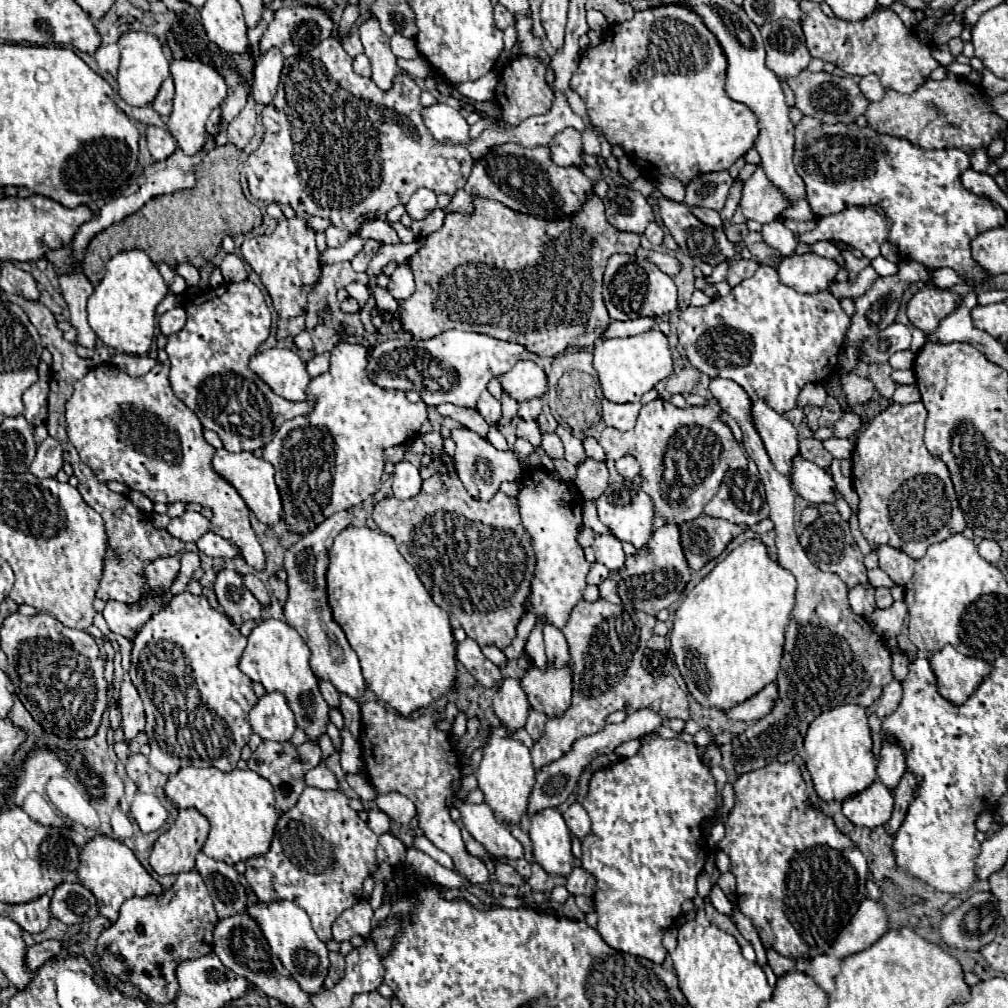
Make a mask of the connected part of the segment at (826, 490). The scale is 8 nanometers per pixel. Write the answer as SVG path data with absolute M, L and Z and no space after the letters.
M801 455L793 459L791 483L795 493L813 505L835 503L835 481L829 471L803 459Z

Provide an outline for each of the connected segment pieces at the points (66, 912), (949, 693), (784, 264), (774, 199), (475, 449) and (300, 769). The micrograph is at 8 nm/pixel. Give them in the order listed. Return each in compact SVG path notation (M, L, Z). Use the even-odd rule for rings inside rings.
M63 883L51 897L51 915L67 925L97 917L97 901L81 883Z
M951 645L933 653L929 661L939 683L939 693L955 705L961 705L991 671L987 661L961 655Z
M815 253L785 257L777 267L779 281L799 293L825 291L835 281L837 271L839 265L835 261L819 257Z
M757 165L755 173L745 181L743 197L741 197L741 211L747 219L757 223L769 223L781 215L781 211L789 203L781 195L781 191L765 177L761 165Z
M453 429L451 437L457 443L457 449L453 455L457 475L471 497L481 499L481 501L489 501L499 491L499 485L503 481L513 483L521 477L521 473L523 473L521 463L515 459L515 455L511 451L497 451L487 439L483 439L481 435L477 435L471 429Z
M261 741L261 745L251 753L247 765L251 771L259 773L261 777L265 777L273 789L275 789L275 799L277 799L277 809L279 811L289 811L299 795L303 793L305 789L305 773L313 767L317 767L319 763L323 761L323 755L321 755L321 749L319 745L313 745L313 743L303 743L299 747L293 747L289 741L285 743L275 743L275 741Z

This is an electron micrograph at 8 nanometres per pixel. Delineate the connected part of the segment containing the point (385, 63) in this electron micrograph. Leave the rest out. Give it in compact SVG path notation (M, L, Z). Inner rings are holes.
M369 17L359 25L359 35L365 55L371 61L373 81L387 91L393 85L393 77L401 71L397 67L397 57L389 47L389 37L381 31L381 25L375 21L375 17Z

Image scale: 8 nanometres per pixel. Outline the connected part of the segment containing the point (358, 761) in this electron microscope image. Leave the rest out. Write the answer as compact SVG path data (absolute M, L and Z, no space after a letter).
M347 729L341 731L341 737L343 737L343 745L341 745L339 755L341 755L341 767L343 767L343 771L351 773L351 775L363 775L365 765L363 765L359 743L353 739L353 735Z

